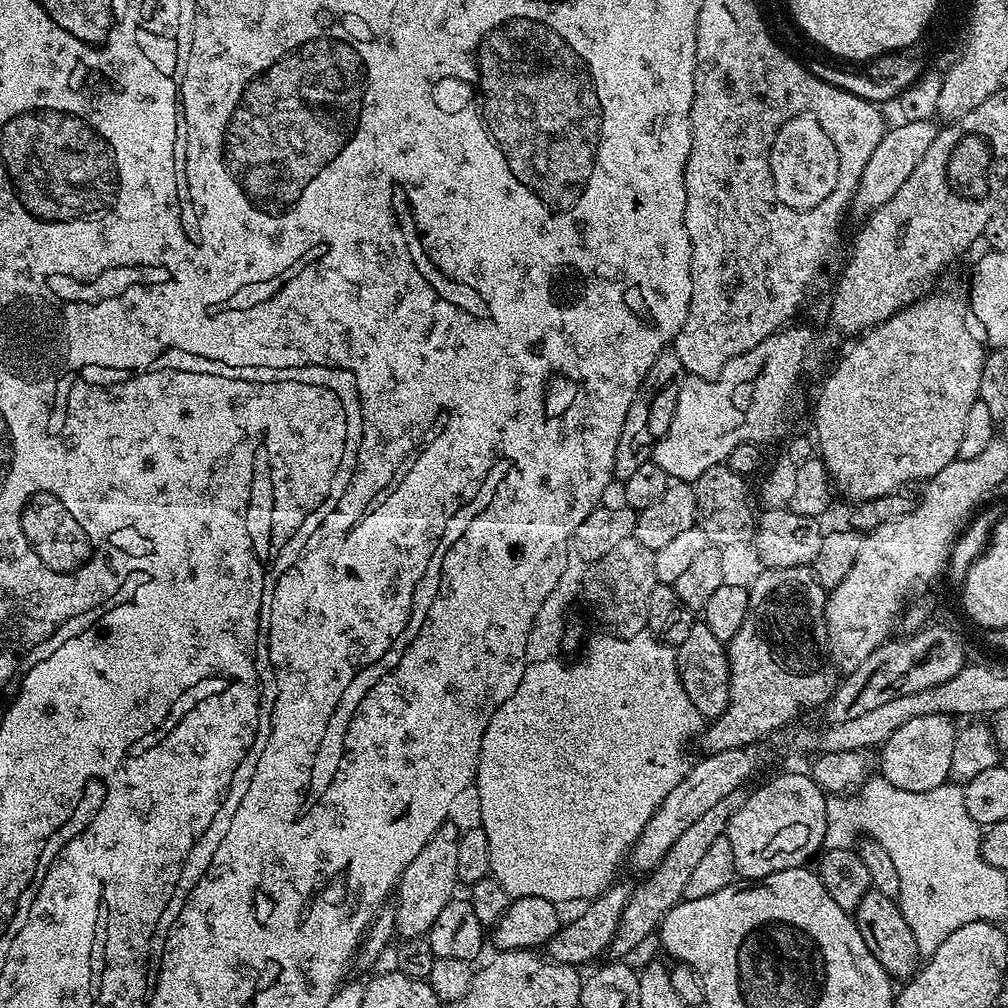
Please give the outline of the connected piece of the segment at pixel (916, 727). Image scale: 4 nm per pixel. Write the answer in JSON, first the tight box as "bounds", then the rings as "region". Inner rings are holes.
{"bounds":[879,714,958,792],"region":[[[926,714],[922,718],[910,718],[910,722],[902,722],[902,726],[898,726],[898,730],[894,730],[894,734],[890,734],[890,738],[879,749],[880,755],[880,772],[885,784],[890,788],[898,790],[914,790],[921,792],[922,790],[934,790],[938,786],[949,783],[951,770],[950,762],[954,758],[954,742],[958,731],[953,717],[944,714]]]}

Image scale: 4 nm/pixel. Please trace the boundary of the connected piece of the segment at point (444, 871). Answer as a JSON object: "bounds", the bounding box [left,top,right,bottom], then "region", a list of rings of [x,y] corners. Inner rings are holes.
{"bounds":[394,822,460,940],"region":[[[445,822],[433,834],[430,842],[422,846],[418,858],[414,858],[414,862],[410,862],[410,866],[406,866],[406,870],[401,874],[398,891],[394,896],[394,901],[396,900],[394,911],[396,926],[403,939],[414,940],[427,937],[430,926],[434,926],[434,918],[438,918],[438,913],[457,895],[460,837],[459,829],[452,823]]]}

